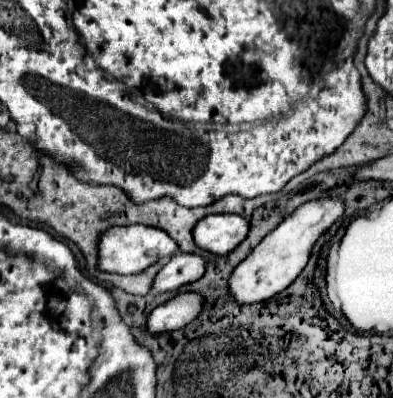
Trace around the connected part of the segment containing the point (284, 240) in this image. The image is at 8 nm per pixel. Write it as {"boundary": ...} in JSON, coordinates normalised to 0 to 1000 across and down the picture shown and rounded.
{"boundary":[[[819,500],[774,510],[738,545],[728,545],[687,590],[667,601],[667,611],[621,656],[606,661],[606,671],[595,671],[580,701],[580,736],[595,766],[616,771],[672,761],[677,751],[692,751],[697,741],[723,731],[784,661],[799,606],[870,540],[870,530],[875,520],[865,500]]]}

